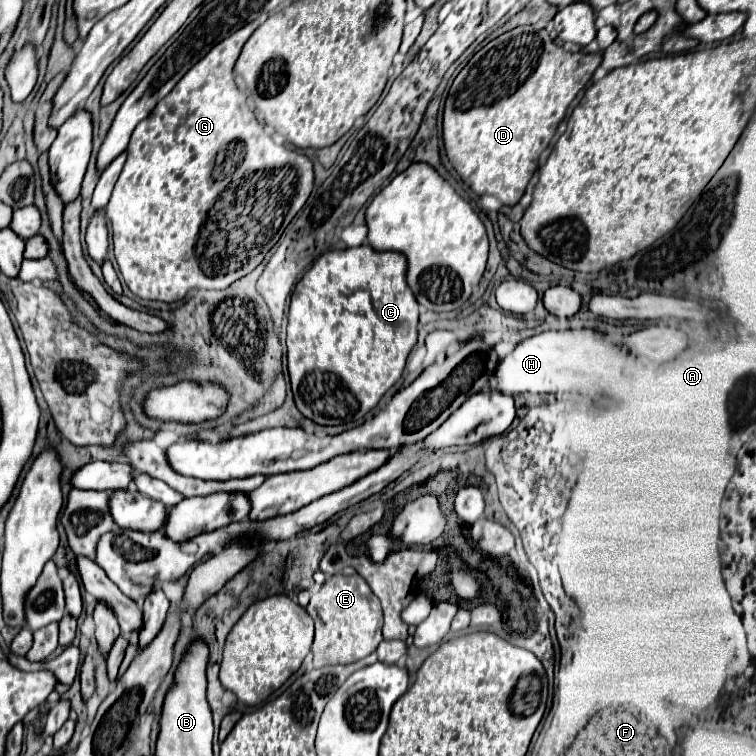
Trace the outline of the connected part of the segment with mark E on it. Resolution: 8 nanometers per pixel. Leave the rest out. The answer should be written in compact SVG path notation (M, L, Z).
M358 574L330 576L322 588L310 598L306 606L316 624L316 638L312 644L314 668L328 664L352 664L372 654L382 642L382 608L372 594L366 580Z

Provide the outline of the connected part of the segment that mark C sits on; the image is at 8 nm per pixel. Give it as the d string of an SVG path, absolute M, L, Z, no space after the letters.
M362 244L356 248L346 248L346 250L332 250L332 252L322 254L312 264L312 268L302 276L302 280L296 284L296 288L292 292L290 310L288 310L288 334L286 334L288 372L290 372L294 402L296 402L298 410L316 424L336 426L336 424L348 424L348 422L362 420L402 376L406 358L408 358L412 346L416 344L416 324L418 324L418 302L406 284L406 256L402 256L400 252L378 252L368 244Z

